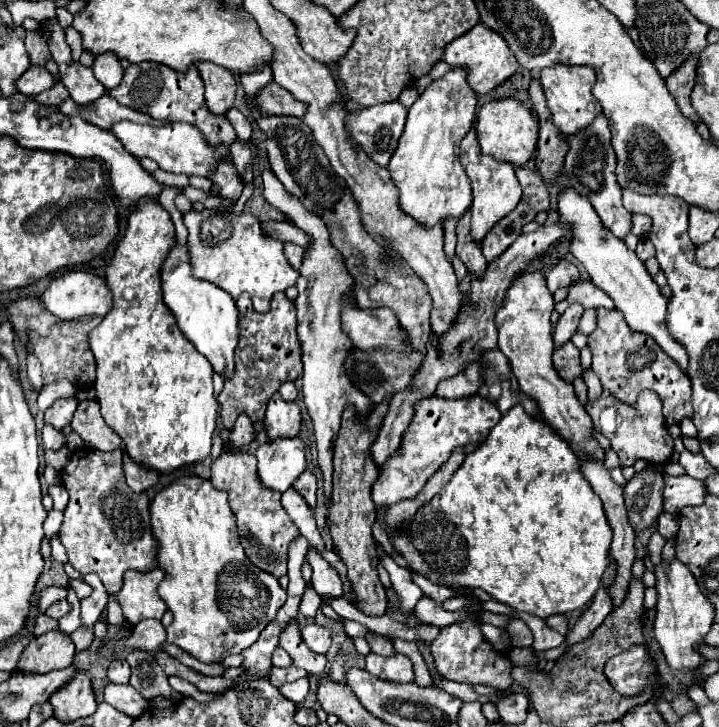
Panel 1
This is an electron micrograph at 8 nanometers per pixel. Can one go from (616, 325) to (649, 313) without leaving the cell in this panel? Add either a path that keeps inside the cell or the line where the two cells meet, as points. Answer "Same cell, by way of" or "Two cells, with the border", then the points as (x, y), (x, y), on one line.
Two cells, with the border (615, 308), (624, 315), (624, 319), (626, 319), (626, 323), (628, 323), (632, 331), (645, 333), (648, 337), (652, 337), (676, 361)

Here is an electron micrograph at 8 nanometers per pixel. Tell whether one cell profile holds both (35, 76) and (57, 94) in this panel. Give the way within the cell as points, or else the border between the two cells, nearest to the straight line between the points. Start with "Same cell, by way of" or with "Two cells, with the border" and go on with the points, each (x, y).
Two cells, with the border (31, 96), (38, 95), (38, 93), (41, 93), (42, 91), (47, 91), (48, 89), (50, 89), (50, 87), (53, 87), (57, 82), (59, 82)

